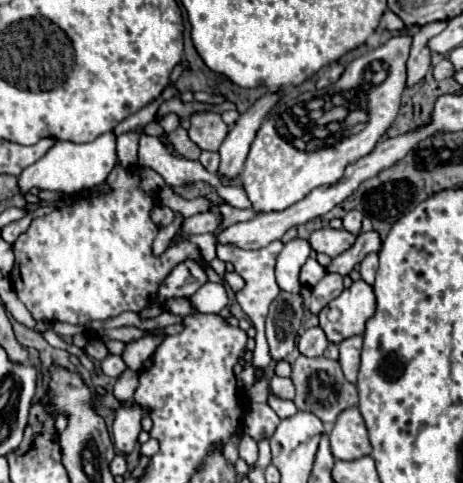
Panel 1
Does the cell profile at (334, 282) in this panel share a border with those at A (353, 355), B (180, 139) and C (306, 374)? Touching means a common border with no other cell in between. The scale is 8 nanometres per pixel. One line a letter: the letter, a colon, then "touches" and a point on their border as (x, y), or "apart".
A: apart
B: apart
C: apart

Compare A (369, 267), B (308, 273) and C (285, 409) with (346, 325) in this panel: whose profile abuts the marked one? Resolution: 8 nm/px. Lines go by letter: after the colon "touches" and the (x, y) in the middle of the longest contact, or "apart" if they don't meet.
A: touches (366, 282)
B: apart
C: apart

